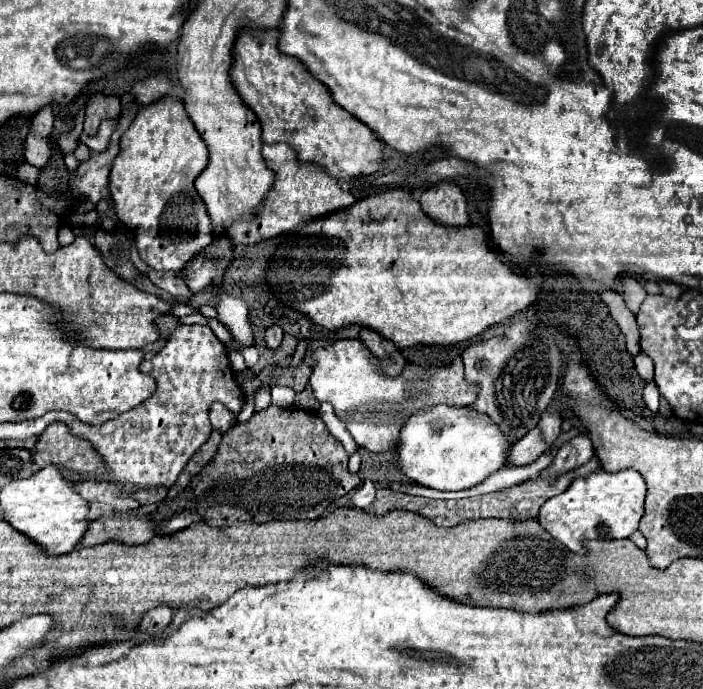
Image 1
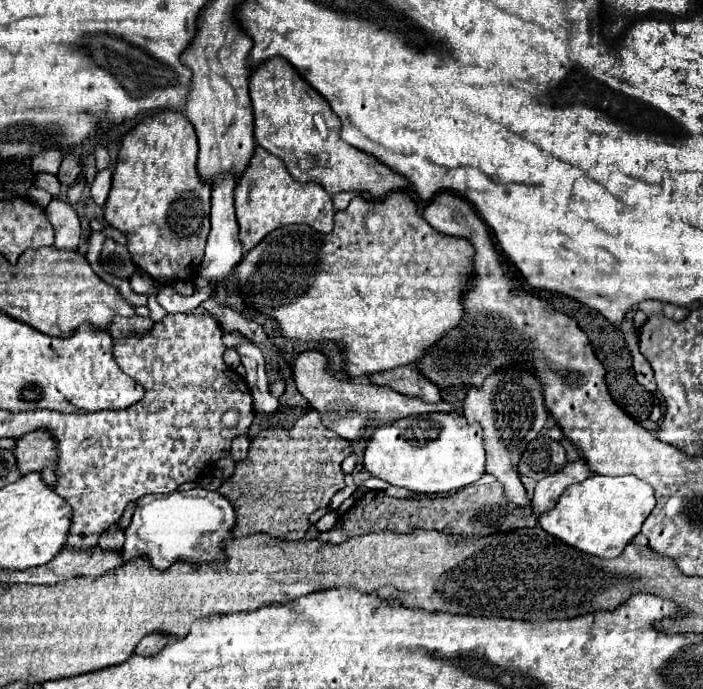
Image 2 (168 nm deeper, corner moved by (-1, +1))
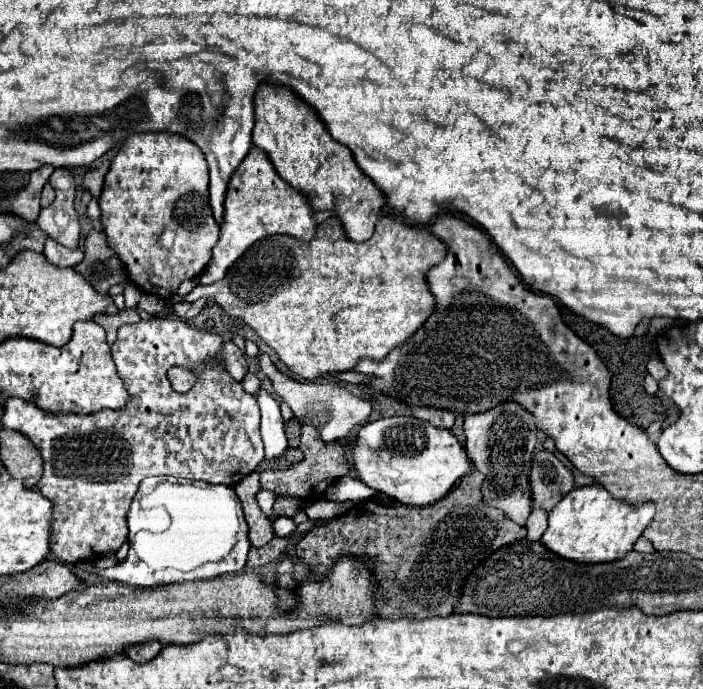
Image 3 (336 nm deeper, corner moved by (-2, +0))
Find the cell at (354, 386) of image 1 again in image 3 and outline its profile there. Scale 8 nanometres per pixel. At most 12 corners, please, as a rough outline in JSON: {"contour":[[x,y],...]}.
{"contour":[[266,353],[260,371],[294,417],[326,443],[344,439],[370,403],[338,385],[294,381]]}

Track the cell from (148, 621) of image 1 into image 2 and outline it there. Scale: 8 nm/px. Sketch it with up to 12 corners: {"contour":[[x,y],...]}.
{"contour":[[165,632],[147,634],[135,654],[153,656],[169,642]]}

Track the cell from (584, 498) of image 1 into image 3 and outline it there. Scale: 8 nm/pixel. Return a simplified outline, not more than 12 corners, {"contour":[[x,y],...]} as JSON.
{"contour":[[594,483],[548,515],[542,545],[578,563],[632,551],[654,505]]}

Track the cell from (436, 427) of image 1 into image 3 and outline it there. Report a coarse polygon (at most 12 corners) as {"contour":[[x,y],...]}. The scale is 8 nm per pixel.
{"contour":[[386,417],[356,435],[362,483],[412,507],[474,469],[452,431]]}

